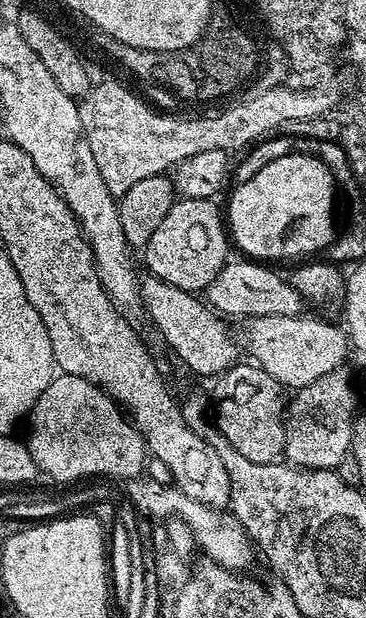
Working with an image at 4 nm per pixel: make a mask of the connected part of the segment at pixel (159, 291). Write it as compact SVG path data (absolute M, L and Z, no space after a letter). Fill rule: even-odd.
M146 274L140 280L141 303L157 326L165 343L197 375L220 377L238 362L237 343L224 318L218 315L204 298L194 292L175 289L159 277Z

